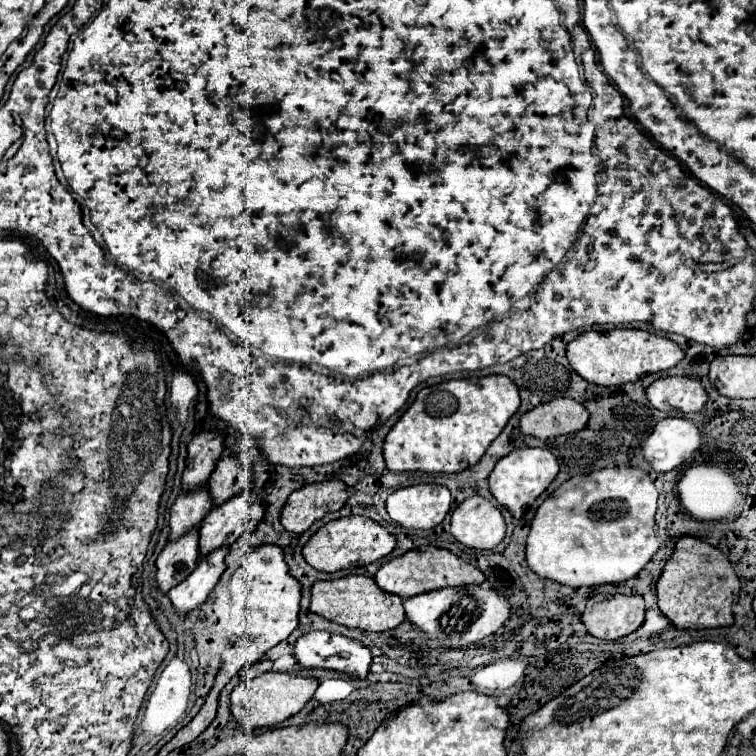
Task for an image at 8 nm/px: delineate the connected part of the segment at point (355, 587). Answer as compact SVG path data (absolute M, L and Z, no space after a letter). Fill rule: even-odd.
M346 576L340 580L314 582L310 612L330 622L336 622L348 628L366 630L366 632L386 632L400 626L406 620L402 600L398 596L384 592L374 582L374 578L368 578L368 576Z

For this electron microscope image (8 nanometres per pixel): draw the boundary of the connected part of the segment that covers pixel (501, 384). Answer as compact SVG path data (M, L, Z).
M484 376L484 378L462 378L448 380L436 386L422 388L414 404L402 414L392 426L384 440L384 460L390 472L428 472L428 474L452 474L474 466L502 432L510 416L520 408L520 394L516 384L508 376Z

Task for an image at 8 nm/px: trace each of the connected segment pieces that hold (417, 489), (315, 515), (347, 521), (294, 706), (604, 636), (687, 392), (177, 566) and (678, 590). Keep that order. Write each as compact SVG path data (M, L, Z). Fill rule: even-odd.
M416 484L392 492L386 500L388 514L404 528L430 530L450 512L452 496L446 486Z
M324 480L306 484L292 492L282 508L280 520L288 532L302 534L328 512L338 512L348 500L346 484L340 480Z
M348 516L340 520L332 520L322 526L304 546L304 560L320 572L338 572L354 566L368 566L384 556L388 556L396 546L396 538L378 522L366 516Z
M266 672L254 680L242 682L234 688L230 694L230 712L236 722L246 724L250 728L268 728L284 722L286 718L298 714L306 702L314 696L314 690L318 688L318 682L314 678L302 678L302 676L290 676L290 674L274 674Z
M598 596L586 602L582 622L588 634L600 640L618 640L632 634L644 622L644 598L642 596Z
M682 376L658 378L646 388L646 398L658 410L676 410L682 414L700 412L708 400L706 390L698 380Z
M198 528L188 530L178 540L170 540L156 560L156 578L160 590L166 594L170 588L180 584L192 572L198 558Z
M682 536L668 558L658 584L658 608L680 630L732 626L732 604L740 592L740 580L730 572L728 558L714 546L694 536Z

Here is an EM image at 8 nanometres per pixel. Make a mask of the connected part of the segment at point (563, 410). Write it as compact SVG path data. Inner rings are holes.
M556 398L522 414L520 430L526 436L546 440L578 432L580 428L586 426L586 422L588 410L582 404L578 404L572 398Z

